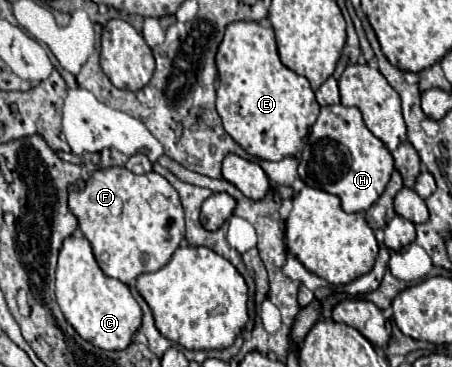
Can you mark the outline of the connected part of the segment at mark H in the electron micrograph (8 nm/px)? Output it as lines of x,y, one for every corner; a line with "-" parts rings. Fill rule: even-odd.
342,104
324,106
318,114
316,124
308,136
308,152
312,164
300,164
298,174
312,186
326,190
342,200
346,212
368,210
378,196
384,192
390,174
394,170
394,160
388,148
366,128
358,108
346,108

